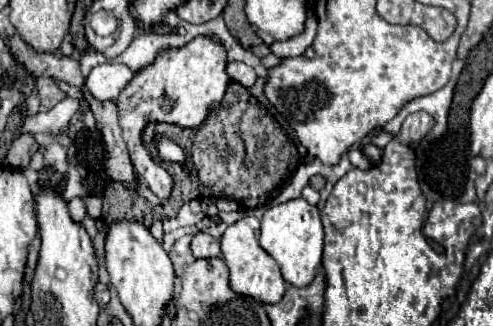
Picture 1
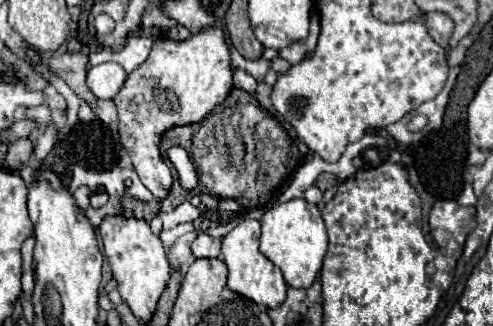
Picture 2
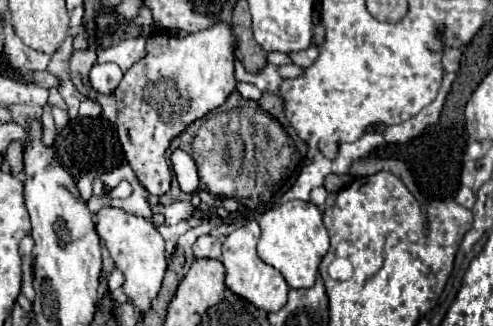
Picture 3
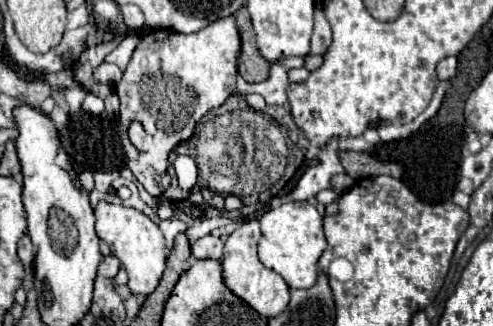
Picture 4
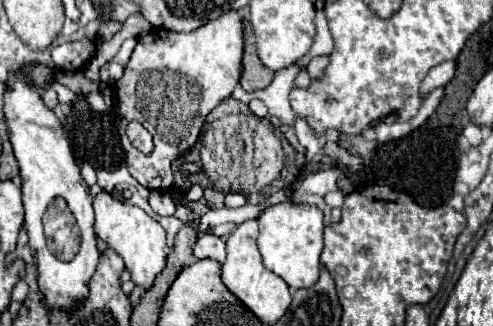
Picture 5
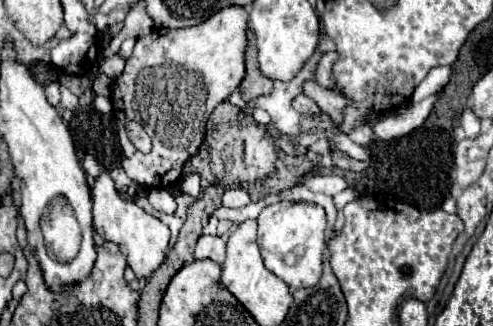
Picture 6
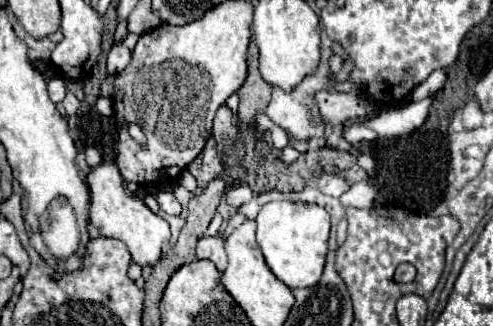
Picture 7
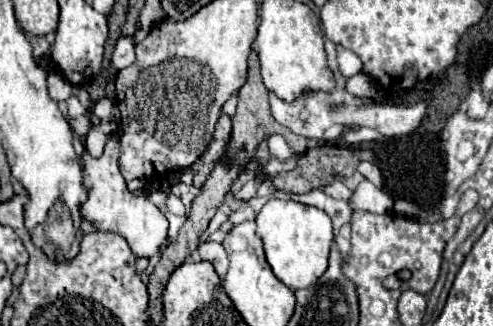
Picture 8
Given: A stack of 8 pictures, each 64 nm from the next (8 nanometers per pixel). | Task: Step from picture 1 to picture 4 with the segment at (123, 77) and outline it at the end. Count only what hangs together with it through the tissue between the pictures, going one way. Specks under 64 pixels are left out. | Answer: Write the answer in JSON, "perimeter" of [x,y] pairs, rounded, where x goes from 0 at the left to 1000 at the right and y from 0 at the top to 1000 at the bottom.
{"perimeter":[[[203,196],[203,209],[195,209],[191,221],[195,245],[207,252],[207,258],[219,258],[219,264],[235,264],[247,239],[247,215],[235,202],[235,196]]]}

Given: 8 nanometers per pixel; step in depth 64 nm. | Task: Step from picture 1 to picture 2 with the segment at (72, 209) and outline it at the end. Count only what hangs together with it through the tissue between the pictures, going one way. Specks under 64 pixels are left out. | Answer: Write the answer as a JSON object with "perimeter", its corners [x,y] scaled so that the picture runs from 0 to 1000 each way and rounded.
{"perimeter":[[[158,577],[150,589],[150,626],[154,626],[154,638],[162,638],[162,650],[178,644],[178,607],[183,607],[183,583],[178,577]]]}

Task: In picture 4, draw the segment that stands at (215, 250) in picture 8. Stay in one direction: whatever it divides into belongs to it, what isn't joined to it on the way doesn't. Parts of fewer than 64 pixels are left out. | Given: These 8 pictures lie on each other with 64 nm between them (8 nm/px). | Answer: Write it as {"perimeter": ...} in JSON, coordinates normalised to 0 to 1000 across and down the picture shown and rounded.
{"perimeter":[[[422,718],[410,724],[406,736],[398,736],[398,748],[389,755],[389,785],[394,791],[434,791],[434,798],[450,798],[450,736]]]}

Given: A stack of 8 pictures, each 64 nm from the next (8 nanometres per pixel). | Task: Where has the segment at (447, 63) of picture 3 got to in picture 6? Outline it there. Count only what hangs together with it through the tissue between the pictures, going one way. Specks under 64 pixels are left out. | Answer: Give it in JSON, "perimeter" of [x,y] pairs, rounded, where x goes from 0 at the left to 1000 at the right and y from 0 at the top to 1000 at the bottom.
{"perimeter":[[[884,202],[884,209],[876,209],[864,227],[864,239],[852,252],[852,264],[844,270],[844,282],[836,294],[836,313],[852,313],[852,307],[860,307],[872,288],[892,282],[909,258],[909,245],[913,245],[913,202]]]}

